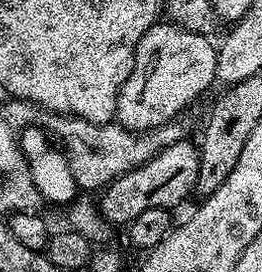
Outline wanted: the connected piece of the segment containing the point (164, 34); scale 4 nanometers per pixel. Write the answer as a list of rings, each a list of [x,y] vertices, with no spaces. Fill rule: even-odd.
[[[160,21],[141,37],[135,50],[133,69],[121,85],[115,119],[132,133],[151,131],[178,120],[186,107],[191,107],[216,82],[216,44],[205,35],[189,33],[176,23]]]

